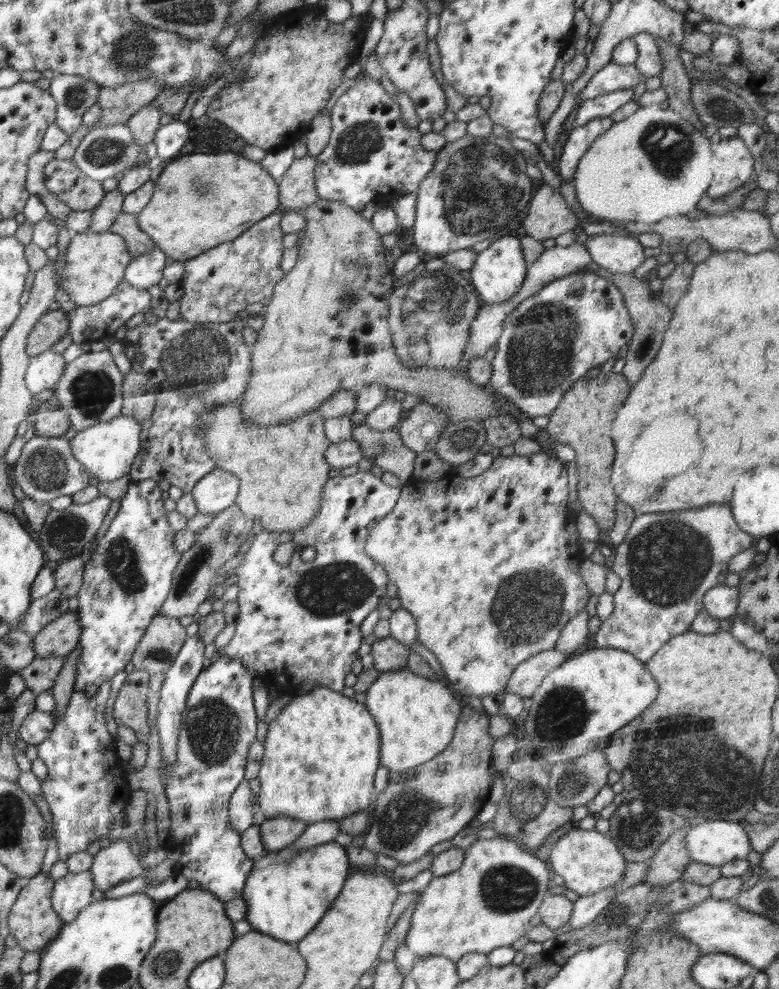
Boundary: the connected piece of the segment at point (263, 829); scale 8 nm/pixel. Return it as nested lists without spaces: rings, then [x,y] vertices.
[[[290,817],[266,819],[260,827],[260,836],[266,852],[282,850],[292,844],[306,830],[308,823]]]

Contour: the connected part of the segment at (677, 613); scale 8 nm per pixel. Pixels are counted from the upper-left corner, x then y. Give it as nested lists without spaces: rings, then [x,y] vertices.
[[[712,504],[712,506],[704,506],[704,508],[692,508],[692,510],[680,510],[680,512],[654,512],[654,514],[642,514],[637,515],[632,522],[624,541],[618,544],[616,548],[616,554],[613,555],[611,562],[611,570],[620,577],[621,585],[618,591],[613,594],[614,608],[612,614],[601,621],[599,629],[591,636],[591,646],[598,648],[618,648],[620,651],[626,651],[636,657],[636,660],[645,663],[650,660],[651,656],[656,654],[661,646],[664,646],[671,638],[678,636],[691,630],[691,624],[697,617],[697,614],[703,609],[704,595],[708,590],[725,584],[724,579],[730,572],[728,570],[728,562],[732,556],[736,556],[739,552],[746,550],[747,548],[753,548],[754,536],[747,534],[740,530],[737,526],[737,522],[732,518],[732,512],[730,512],[730,506],[726,504]]]

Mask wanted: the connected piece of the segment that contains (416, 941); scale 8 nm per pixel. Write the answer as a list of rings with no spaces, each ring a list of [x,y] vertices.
[[[510,837],[479,839],[464,849],[460,868],[450,875],[434,877],[419,897],[404,942],[414,956],[444,956],[456,962],[472,952],[488,955],[496,948],[511,946],[526,935],[531,918],[537,916],[540,904],[548,895],[551,874],[548,862],[524,851],[520,843]]]

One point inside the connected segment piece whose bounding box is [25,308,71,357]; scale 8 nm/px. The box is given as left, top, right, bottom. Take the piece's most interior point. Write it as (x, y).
(51, 327)

